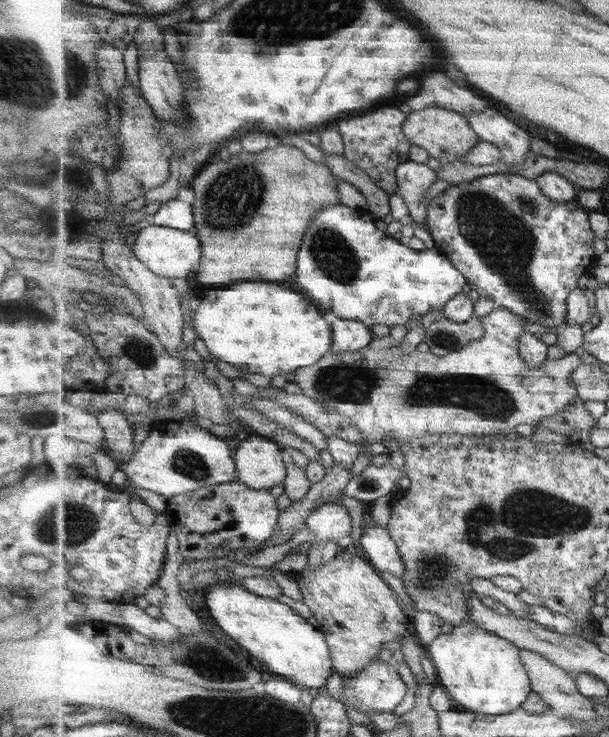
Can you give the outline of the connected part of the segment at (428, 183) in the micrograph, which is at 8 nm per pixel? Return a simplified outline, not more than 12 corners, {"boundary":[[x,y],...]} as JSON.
{"boundary":[[409,159],[397,168],[397,194],[423,226],[425,193],[439,180],[427,163]]}

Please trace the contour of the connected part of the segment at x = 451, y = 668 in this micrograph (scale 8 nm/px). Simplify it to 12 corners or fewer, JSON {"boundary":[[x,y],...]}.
{"boundary":[[471,623],[427,648],[469,712],[517,711],[533,693],[513,641]]}

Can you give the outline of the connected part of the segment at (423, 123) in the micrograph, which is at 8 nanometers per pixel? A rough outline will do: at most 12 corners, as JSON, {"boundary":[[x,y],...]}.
{"boundary":[[410,110],[404,134],[447,164],[482,141],[464,114]]}

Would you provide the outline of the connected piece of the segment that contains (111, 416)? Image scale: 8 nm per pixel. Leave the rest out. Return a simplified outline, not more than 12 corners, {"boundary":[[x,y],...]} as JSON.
{"boundary":[[116,409],[96,414],[108,454],[126,462],[133,450],[134,426]]}

